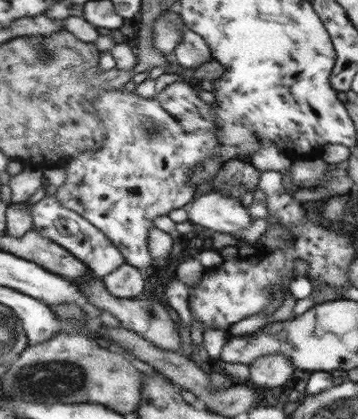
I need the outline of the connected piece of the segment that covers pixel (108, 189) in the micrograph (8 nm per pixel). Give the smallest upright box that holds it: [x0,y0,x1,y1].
[58,81,221,267]

